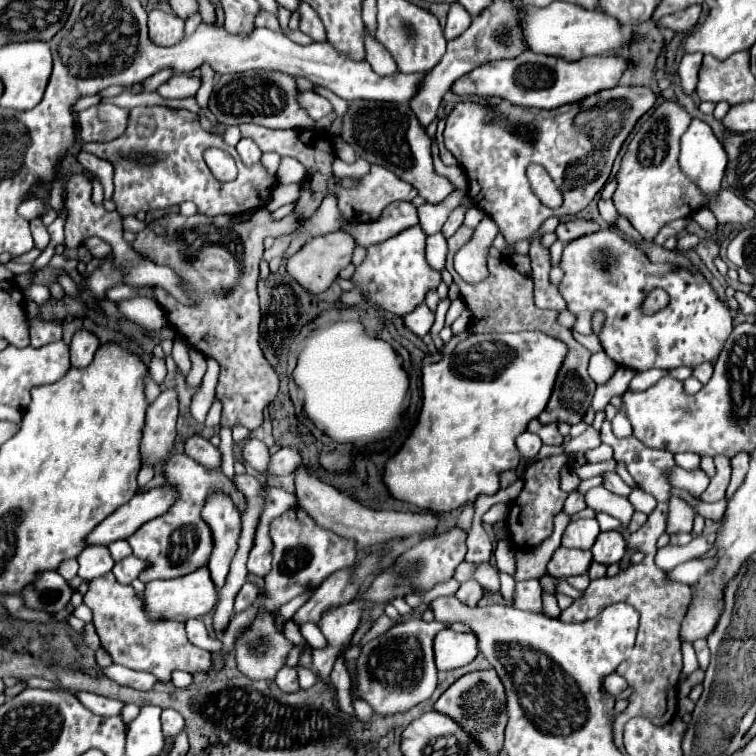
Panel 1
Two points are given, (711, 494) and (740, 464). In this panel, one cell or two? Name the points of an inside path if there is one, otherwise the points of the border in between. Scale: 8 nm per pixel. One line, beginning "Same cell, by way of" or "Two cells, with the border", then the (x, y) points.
Two cells, with the border (725, 498), (732, 472), (730, 459)

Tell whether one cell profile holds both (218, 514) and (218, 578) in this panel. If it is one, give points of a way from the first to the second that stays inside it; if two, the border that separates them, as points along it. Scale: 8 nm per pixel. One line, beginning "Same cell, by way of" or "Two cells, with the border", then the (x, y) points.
Same cell, by way of (223, 546)

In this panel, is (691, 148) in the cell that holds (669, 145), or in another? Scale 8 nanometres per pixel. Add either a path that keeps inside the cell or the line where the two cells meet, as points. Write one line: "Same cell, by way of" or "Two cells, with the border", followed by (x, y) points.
Two cells, with the border (693, 119), (681, 138), (679, 164), (683, 174), (686, 174), (688, 179), (691, 179), (694, 183), (697, 183), (698, 187), (701, 187)

